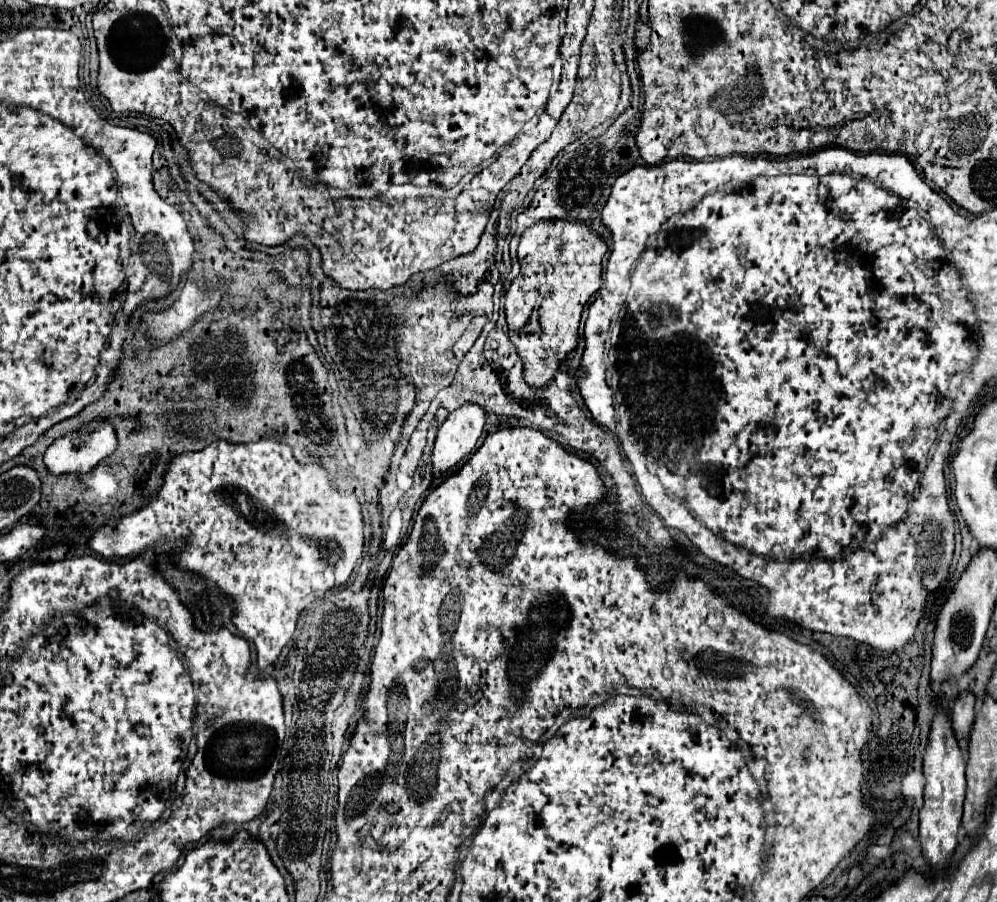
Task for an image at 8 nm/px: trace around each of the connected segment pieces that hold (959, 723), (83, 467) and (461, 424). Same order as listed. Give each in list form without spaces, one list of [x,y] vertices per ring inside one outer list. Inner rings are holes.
[[[963,691],[951,707],[951,727],[963,753],[969,747],[969,733],[971,733],[973,721],[975,721],[975,697],[969,691]]]
[[[95,419],[87,425],[83,425],[79,431],[67,433],[59,439],[55,439],[47,451],[45,451],[45,467],[53,475],[65,475],[65,473],[89,473],[99,461],[107,459],[115,449],[117,449],[117,433],[111,421],[101,421]]]
[[[463,403],[451,411],[437,433],[435,449],[431,455],[433,477],[443,475],[463,461],[477,445],[487,421],[487,411],[477,403]]]

